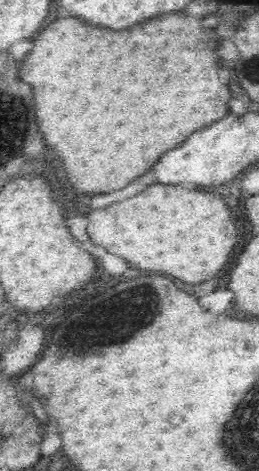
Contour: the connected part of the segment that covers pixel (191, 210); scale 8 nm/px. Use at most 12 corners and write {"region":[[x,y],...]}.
{"region":[[153,184],[91,210],[93,243],[202,285],[237,243],[229,205]]}

